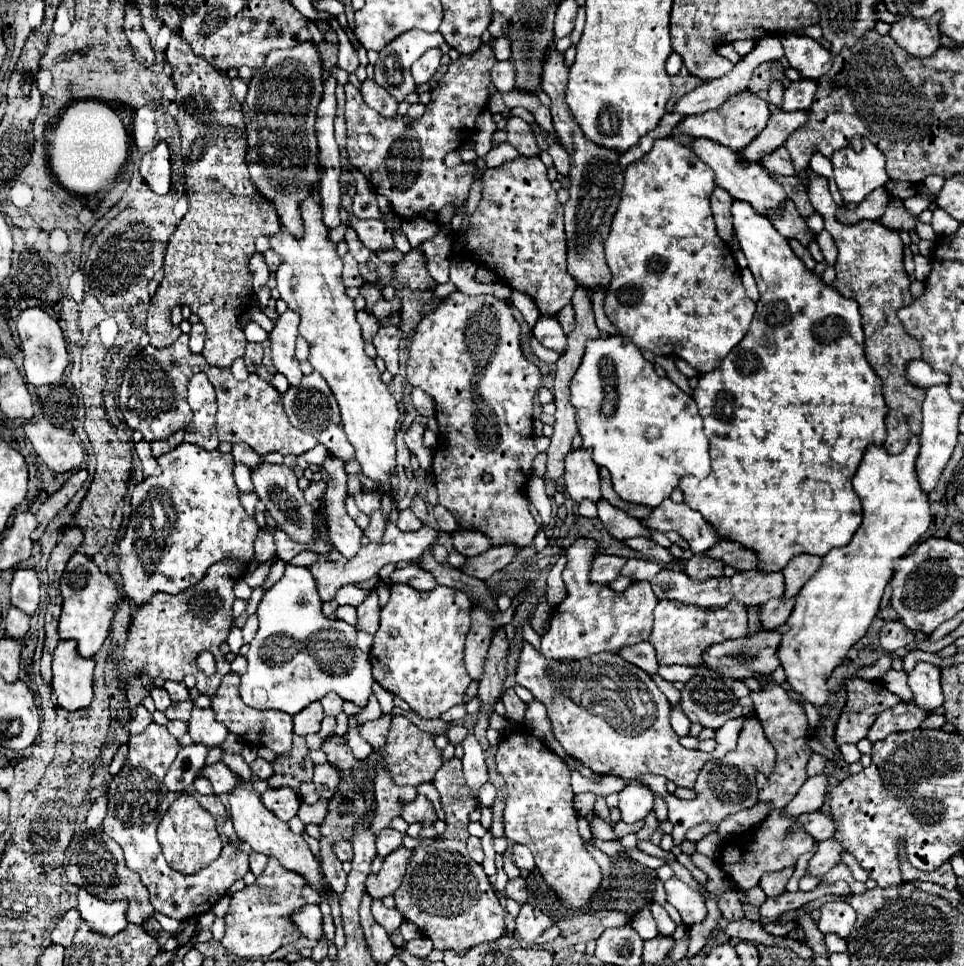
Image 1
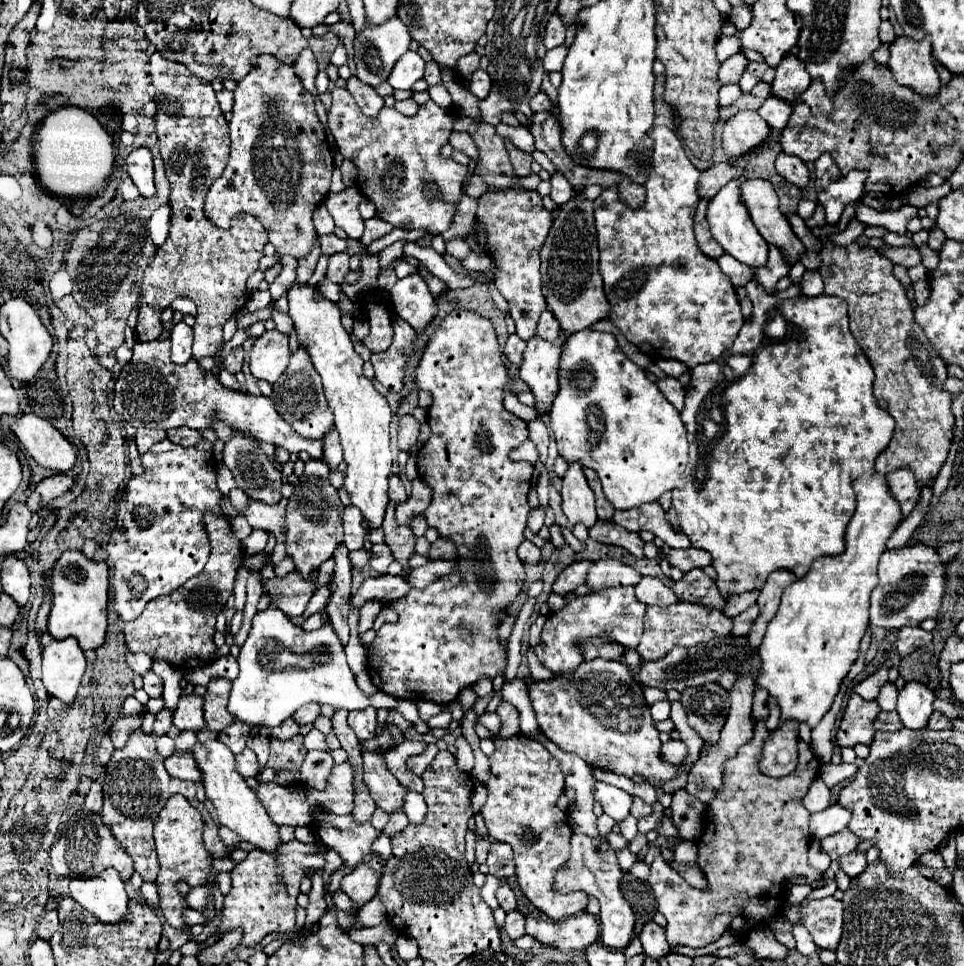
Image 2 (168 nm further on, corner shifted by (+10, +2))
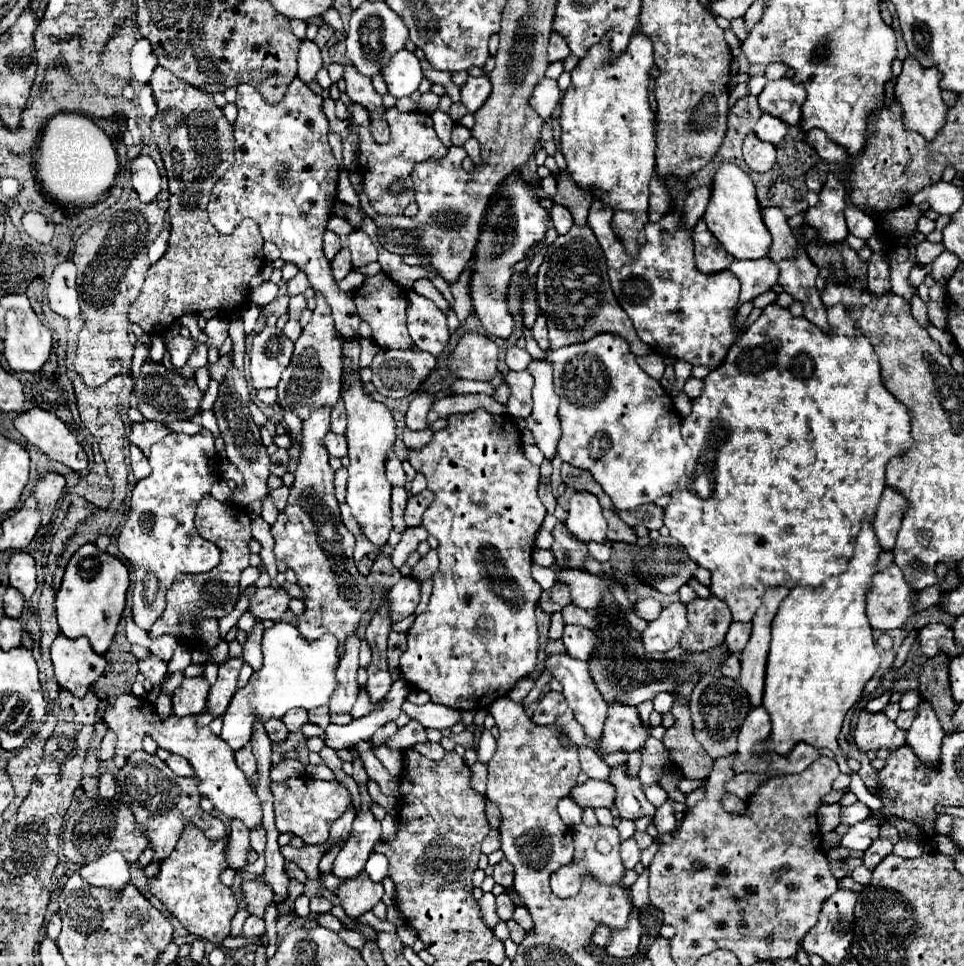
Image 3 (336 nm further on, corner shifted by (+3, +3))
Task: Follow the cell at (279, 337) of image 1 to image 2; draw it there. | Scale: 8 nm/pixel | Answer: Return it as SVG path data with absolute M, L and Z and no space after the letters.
M270 330L256 338L256 344L250 352L250 372L254 378L274 384L288 368L288 360L288 336L280 334L278 330Z

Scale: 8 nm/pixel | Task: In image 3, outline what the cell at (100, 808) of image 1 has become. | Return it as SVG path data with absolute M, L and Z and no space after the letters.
M107 771L101 775L101 783L99 783L99 797L105 797L105 799L113 799L115 797L115 777Z

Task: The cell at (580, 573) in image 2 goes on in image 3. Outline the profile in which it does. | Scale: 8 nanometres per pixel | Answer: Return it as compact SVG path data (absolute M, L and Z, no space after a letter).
M555 583L553 589L543 591L541 599L539 599L539 605L547 615L561 611L567 603L569 603L569 587L561 585L561 583Z

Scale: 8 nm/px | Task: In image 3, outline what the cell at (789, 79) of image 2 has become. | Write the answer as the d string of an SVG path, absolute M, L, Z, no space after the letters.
M791 79L769 81L757 101L763 113L773 115L787 125L797 125L801 119L801 105L805 101L805 87L795 85Z

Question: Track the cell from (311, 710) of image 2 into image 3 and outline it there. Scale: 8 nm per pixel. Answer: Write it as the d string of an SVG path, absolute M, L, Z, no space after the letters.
M293 709L289 711L289 715L285 715L285 719L281 719L285 723L285 727L289 727L289 731L299 731L303 723L307 723L307 711L301 709Z

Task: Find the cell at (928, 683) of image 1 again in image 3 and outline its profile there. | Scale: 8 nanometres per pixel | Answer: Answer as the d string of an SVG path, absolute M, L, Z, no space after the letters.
M923 701L919 705L919 717L913 721L907 737L907 745L913 749L917 759L929 769L939 769L941 765L941 741L945 731L933 711L933 707Z

